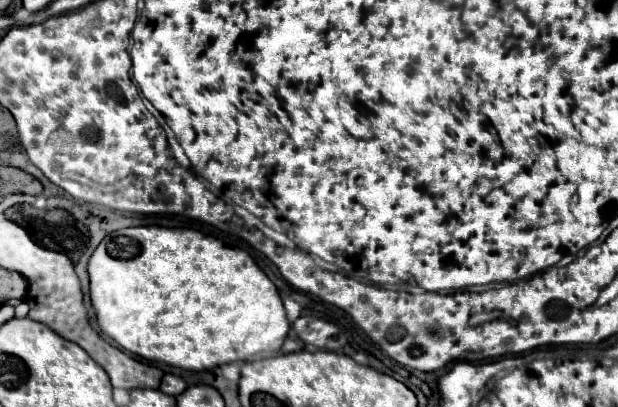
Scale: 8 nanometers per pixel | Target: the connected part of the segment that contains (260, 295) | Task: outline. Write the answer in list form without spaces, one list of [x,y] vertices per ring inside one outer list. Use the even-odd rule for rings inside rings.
[[[140,226],[140,228],[116,230],[116,232],[108,234],[100,242],[100,246],[94,250],[94,254],[90,258],[90,264],[88,264],[88,274],[90,274],[90,298],[92,298],[92,304],[94,304],[100,328],[112,340],[116,340],[124,350],[128,350],[132,354],[138,354],[142,358],[148,358],[148,360],[166,362],[166,364],[172,364],[172,366],[178,366],[178,368],[186,368],[186,370],[210,370],[210,368],[216,368],[220,364],[244,360],[248,354],[256,354],[256,352],[280,352],[280,346],[286,340],[288,330],[290,330],[290,322],[286,318],[286,310],[282,306],[282,300],[280,300],[280,294],[278,294],[276,286],[256,266],[252,256],[246,250],[242,250],[242,248],[224,246],[214,236],[202,234],[200,230],[194,230],[194,228]]]

